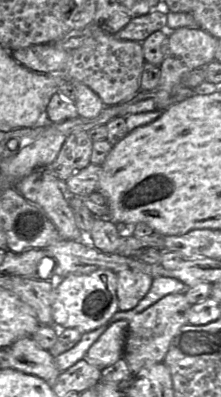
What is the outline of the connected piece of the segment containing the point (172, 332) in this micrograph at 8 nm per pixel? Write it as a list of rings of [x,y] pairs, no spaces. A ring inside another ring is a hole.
[[[184,292],[173,293],[164,296],[129,320],[122,358],[125,359],[132,373],[164,361],[172,340],[181,327],[188,324],[188,312],[192,306]]]

